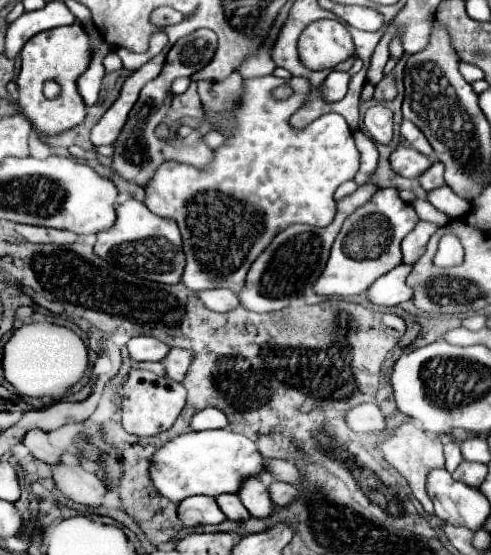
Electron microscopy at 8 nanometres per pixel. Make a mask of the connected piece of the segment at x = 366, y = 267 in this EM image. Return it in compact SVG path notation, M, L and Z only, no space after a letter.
M379 189L371 201L361 205L345 219L343 229L331 247L329 261L315 283L315 291L325 297L351 297L365 293L375 283L375 279L403 261L399 245L403 237L413 231L417 221L417 213L409 203L397 197L397 189Z

